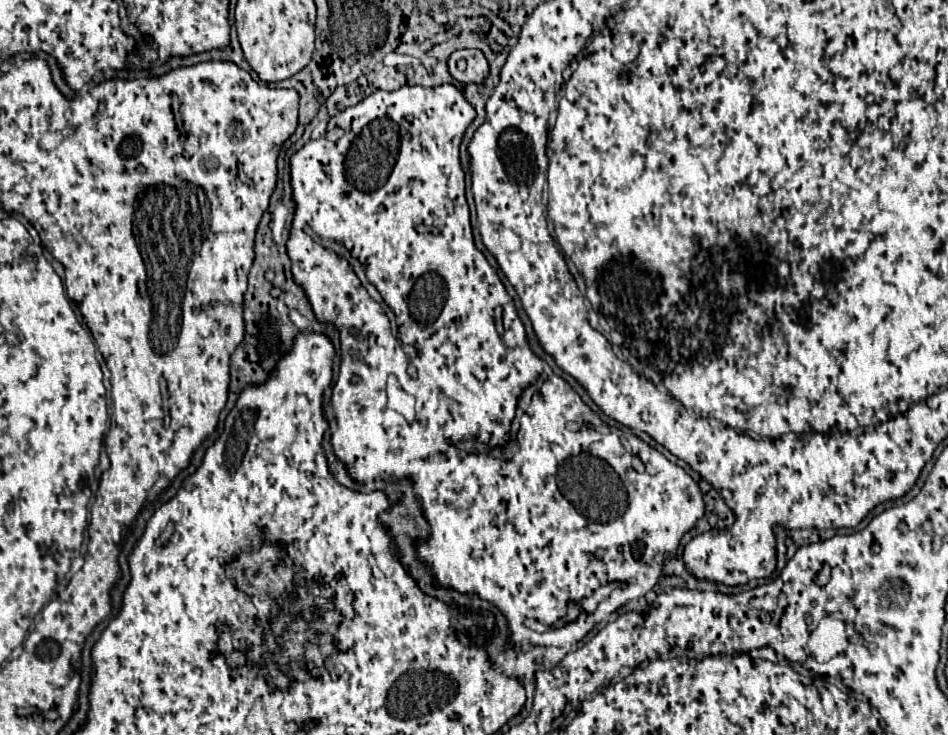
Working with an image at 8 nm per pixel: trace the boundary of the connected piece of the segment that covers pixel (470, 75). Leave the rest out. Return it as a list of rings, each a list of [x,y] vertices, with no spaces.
[[[456,50],[448,58],[448,72],[458,82],[482,84],[488,76],[488,60],[480,50]]]

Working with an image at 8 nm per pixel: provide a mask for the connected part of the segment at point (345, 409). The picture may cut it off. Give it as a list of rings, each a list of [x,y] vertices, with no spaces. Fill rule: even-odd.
[[[442,84],[442,86],[436,86],[436,88],[424,88],[424,86],[402,86],[400,90],[394,90],[394,92],[378,90],[378,92],[370,94],[370,96],[366,96],[364,100],[360,100],[358,104],[346,108],[344,112],[332,116],[330,122],[328,122],[328,132],[326,132],[326,136],[320,138],[320,140],[310,140],[310,142],[306,142],[306,144],[304,144],[296,154],[292,154],[292,158],[290,158],[290,186],[292,186],[292,200],[294,200],[296,208],[294,208],[292,230],[290,230],[290,236],[288,236],[288,242],[286,242],[286,250],[288,250],[290,262],[292,262],[292,266],[290,266],[290,270],[292,270],[292,278],[294,278],[294,282],[296,282],[298,286],[302,286],[302,290],[304,290],[304,294],[306,294],[306,298],[308,298],[312,310],[314,310],[316,320],[320,320],[320,322],[324,322],[324,324],[332,324],[332,326],[336,326],[336,330],[338,330],[338,334],[340,334],[340,358],[342,358],[342,362],[340,362],[338,380],[332,384],[332,396],[330,396],[330,402],[332,402],[332,408],[334,408],[334,416],[336,416],[338,428],[332,432],[332,436],[330,436],[330,444],[332,444],[332,450],[334,450],[336,458],[346,466],[350,478],[356,480],[358,484],[362,484],[362,482],[366,484],[366,482],[370,482],[370,480],[390,480],[390,482],[398,482],[398,480],[402,480],[402,478],[410,478],[410,480],[412,480],[414,494],[418,496],[418,500],[420,500],[420,508],[422,508],[422,514],[424,514],[424,518],[428,520],[428,526],[430,526],[430,534],[428,534],[428,538],[426,538],[426,540],[416,540],[416,556],[418,556],[422,562],[426,562],[426,564],[430,566],[430,574],[432,574],[436,586],[452,588],[452,590],[458,590],[460,594],[476,594],[476,596],[480,596],[482,600],[488,600],[490,604],[494,604],[494,606],[504,614],[506,624],[508,624],[508,630],[510,630],[510,638],[508,638],[508,642],[510,642],[518,652],[524,652],[524,650],[528,650],[528,648],[532,648],[532,646],[572,646],[572,644],[580,642],[580,640],[582,640],[582,638],[592,630],[592,626],[596,626],[596,624],[598,624],[600,620],[604,620],[608,614],[612,614],[614,610],[618,610],[618,608],[624,606],[626,602],[644,596],[646,592],[650,592],[650,590],[654,588],[654,584],[656,584],[658,578],[660,578],[662,566],[664,566],[670,558],[674,558],[676,548],[678,548],[678,544],[680,544],[680,538],[682,538],[682,536],[684,536],[684,534],[686,534],[686,532],[688,532],[688,530],[690,530],[690,528],[692,528],[692,526],[694,526],[694,524],[704,516],[704,498],[702,498],[702,492],[700,492],[698,484],[696,484],[696,482],[694,482],[694,480],[692,480],[692,478],[690,478],[690,476],[688,476],[688,474],[686,474],[678,464],[670,462],[670,460],[668,460],[666,456],[662,456],[656,448],[644,444],[642,440],[630,440],[630,450],[632,450],[632,452],[628,452],[628,448],[626,448],[626,446],[622,444],[622,440],[620,440],[620,434],[614,432],[614,430],[610,430],[610,428],[600,420],[600,416],[596,416],[596,414],[594,414],[594,412],[592,412],[592,410],[582,402],[582,398],[580,398],[580,396],[570,388],[570,384],[568,384],[566,380],[562,380],[560,376],[556,376],[556,374],[552,372],[552,368],[550,368],[546,362],[542,362],[542,360],[540,360],[532,350],[530,350],[528,340],[526,340],[524,326],[522,326],[522,322],[520,322],[520,318],[518,318],[518,314],[516,314],[516,308],[514,308],[512,298],[506,294],[506,288],[504,288],[504,284],[500,282],[498,274],[496,274],[494,268],[488,264],[488,260],[484,258],[484,254],[474,246],[474,238],[472,238],[470,214],[468,214],[468,204],[466,204],[466,196],[464,196],[464,172],[462,172],[462,166],[460,166],[460,142],[462,142],[462,136],[464,136],[466,128],[470,126],[470,122],[472,122],[474,118],[476,118],[476,110],[468,104],[468,100],[464,98],[464,94],[462,94],[454,84]],[[342,156],[346,156],[346,158],[344,158],[346,180],[348,180],[350,184],[354,184],[356,188],[360,188],[360,192],[364,192],[364,194],[372,194],[372,192],[374,192],[374,196],[358,196],[358,192],[354,192],[354,188],[350,188],[350,184],[346,184],[346,180],[342,180]],[[306,228],[308,228],[312,234],[320,236],[320,240],[336,242],[336,244],[340,244],[344,250],[348,250],[350,256],[356,258],[356,260],[364,266],[364,270],[366,270],[366,278],[368,278],[368,282],[376,288],[376,292],[380,294],[382,302],[376,300],[376,298],[372,298],[372,296],[368,294],[368,290],[362,286],[360,278],[354,274],[350,262],[344,258],[344,254],[332,250],[330,246],[324,246],[324,244],[320,244],[320,242],[314,242],[314,238],[308,236]],[[422,276],[430,280],[430,282],[428,282],[428,288],[424,288],[424,290],[416,290],[416,284],[418,284],[418,280],[420,280]],[[390,374],[394,374],[394,376],[398,378],[400,386],[402,386],[408,394],[416,396],[416,420],[414,420],[410,426],[406,426],[406,420],[404,420],[402,416],[398,416],[398,414],[394,414],[394,412],[384,412],[384,396],[386,396],[384,388],[386,388],[386,378],[388,378]],[[352,376],[360,376],[360,382],[352,382],[352,380],[350,380]],[[468,438],[478,440],[478,454],[476,454],[476,456],[474,456],[472,452],[460,448],[460,440],[468,440]],[[634,456],[638,456],[638,458],[642,460],[642,466],[644,466],[644,468],[636,468],[636,466],[632,466],[632,458],[634,458]],[[610,582],[618,582],[620,586],[614,588],[612,594],[608,596],[608,600],[602,602],[604,606],[598,606],[596,614],[588,616],[586,612],[580,612],[580,616],[578,616],[574,622],[560,622],[560,620],[566,616],[566,608],[568,608],[570,602],[578,602],[578,600],[582,600],[584,596],[590,596],[598,586],[602,586],[602,584],[610,584]],[[528,622],[540,622],[540,624],[548,626],[550,630],[532,630],[532,628],[528,626]]]

